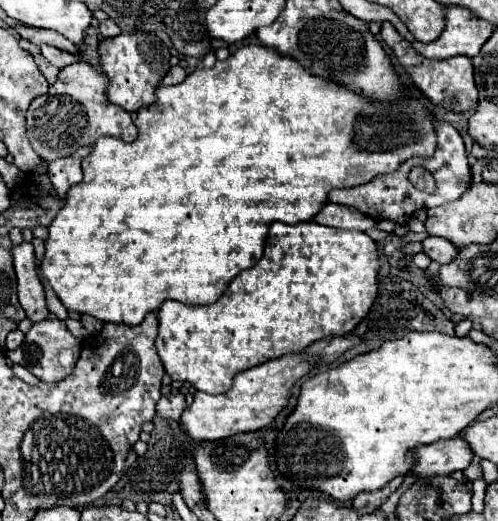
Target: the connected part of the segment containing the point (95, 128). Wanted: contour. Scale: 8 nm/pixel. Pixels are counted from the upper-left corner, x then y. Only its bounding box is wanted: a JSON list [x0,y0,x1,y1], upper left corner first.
[25,62,137,162]

